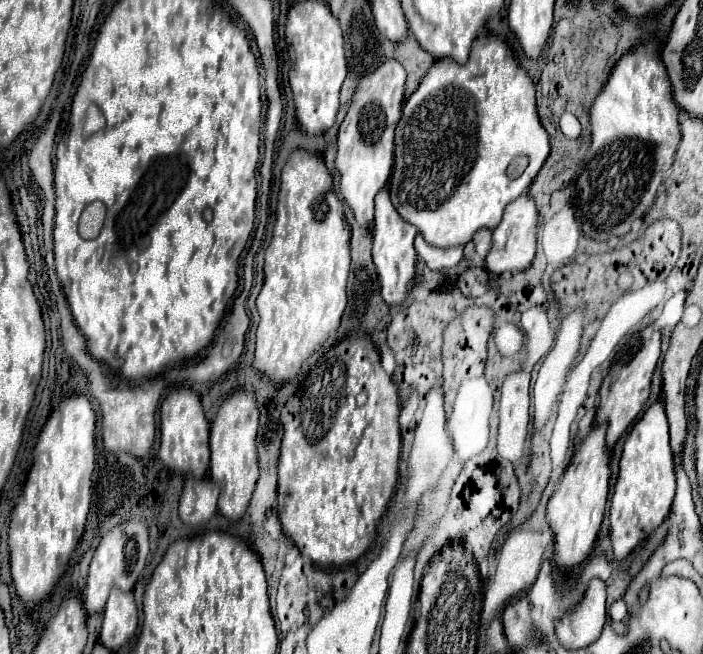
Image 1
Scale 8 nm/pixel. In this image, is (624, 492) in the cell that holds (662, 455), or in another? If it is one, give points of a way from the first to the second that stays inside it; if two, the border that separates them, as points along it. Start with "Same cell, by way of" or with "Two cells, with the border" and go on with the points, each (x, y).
Same cell, by way of (622, 489)

